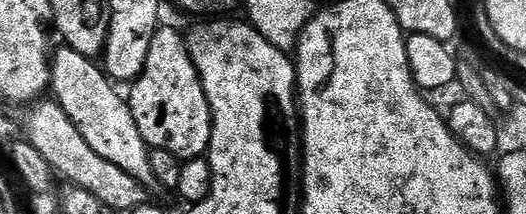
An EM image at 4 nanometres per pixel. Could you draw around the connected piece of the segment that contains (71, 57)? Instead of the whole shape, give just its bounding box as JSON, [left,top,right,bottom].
[51,45,146,160]

